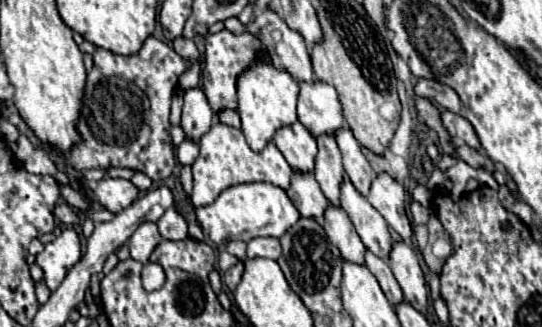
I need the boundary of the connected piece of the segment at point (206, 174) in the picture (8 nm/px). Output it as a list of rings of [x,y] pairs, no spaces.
[[[214,122],[208,134],[202,136],[200,154],[192,164],[194,190],[190,198],[202,200],[202,204],[210,204],[214,198],[218,198],[222,190],[244,182],[268,182],[286,190],[290,186],[290,174],[292,174],[292,168],[274,142],[268,142],[262,152],[252,152],[244,140],[242,130],[226,126],[222,122]]]

